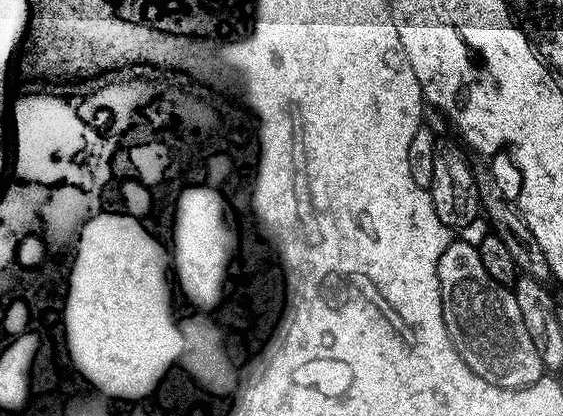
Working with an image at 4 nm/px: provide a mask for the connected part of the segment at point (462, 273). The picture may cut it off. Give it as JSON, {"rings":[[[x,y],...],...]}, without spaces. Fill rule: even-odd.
{"rings":[[[454,240],[442,252],[436,271],[446,332],[471,370],[482,376],[482,380],[507,390],[522,390],[545,377],[538,348],[534,348],[534,340],[530,340],[530,332],[526,332],[526,324],[522,324],[518,300],[514,300],[509,287],[498,284],[498,280],[482,268],[477,247]]]}

